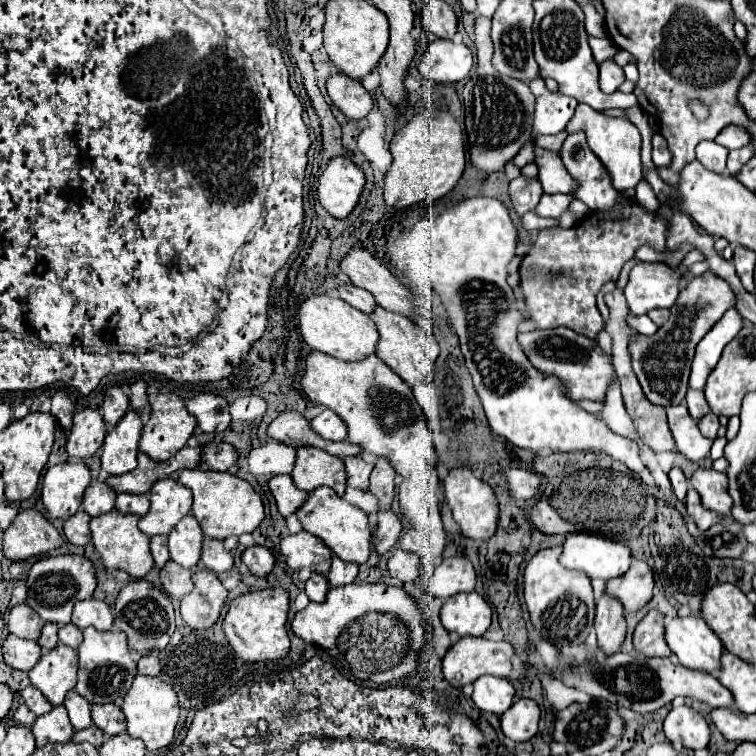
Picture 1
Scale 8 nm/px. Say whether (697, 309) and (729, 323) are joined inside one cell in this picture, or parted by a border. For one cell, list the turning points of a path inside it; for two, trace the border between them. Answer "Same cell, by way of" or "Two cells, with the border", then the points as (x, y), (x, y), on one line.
Two cells, with the border (689, 388), (689, 377), (696, 346), (710, 331), (710, 328), (720, 320), (724, 312), (734, 307)

